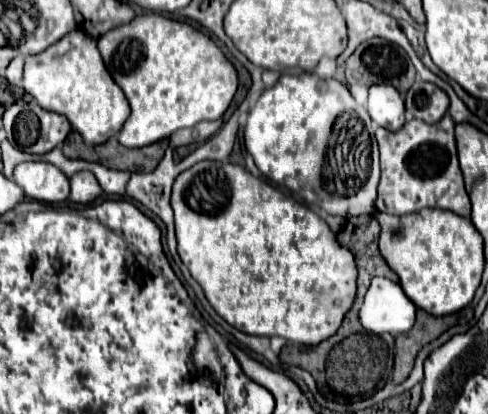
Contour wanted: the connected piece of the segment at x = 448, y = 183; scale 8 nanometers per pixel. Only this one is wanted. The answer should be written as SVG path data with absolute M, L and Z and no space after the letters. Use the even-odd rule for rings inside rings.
M443 116L433 126L419 118L411 118L397 132L377 128L375 138L381 150L381 184L378 185L375 207L379 212L403 216L423 208L441 208L469 218L471 204L459 170L453 128L455 122L451 116Z

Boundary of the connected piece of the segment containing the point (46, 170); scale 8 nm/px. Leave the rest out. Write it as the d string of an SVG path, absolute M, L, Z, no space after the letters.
M23 162L15 168L15 182L25 190L25 196L39 202L63 202L69 198L69 178L53 164L47 162Z

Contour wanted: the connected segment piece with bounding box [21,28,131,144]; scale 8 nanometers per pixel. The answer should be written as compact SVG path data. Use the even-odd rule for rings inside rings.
M75 28L61 42L49 46L41 54L25 58L25 76L21 84L41 108L65 114L73 128L89 144L103 144L111 134L117 134L131 114L129 102L113 82L103 58L97 50L97 40L89 38L83 30Z

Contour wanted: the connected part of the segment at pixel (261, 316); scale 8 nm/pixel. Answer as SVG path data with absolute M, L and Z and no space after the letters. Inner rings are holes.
M203 160L177 176L171 194L175 212L177 252L191 276L201 284L209 304L231 326L255 336L281 336L313 346L333 336L357 292L357 264L349 248L343 248L325 220L313 210L283 196L267 182L255 178L243 166Z

